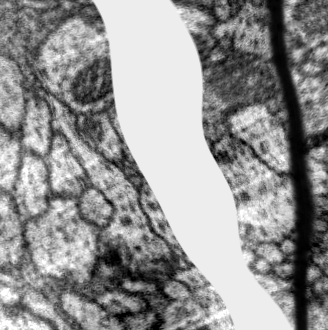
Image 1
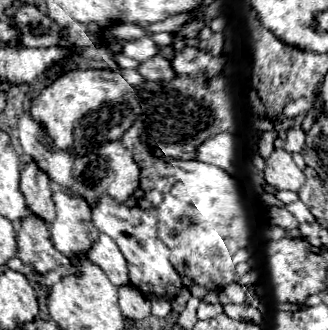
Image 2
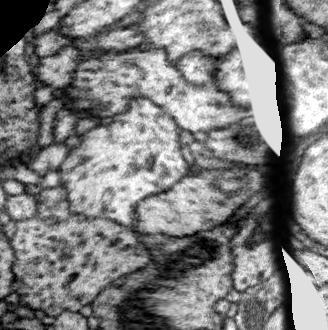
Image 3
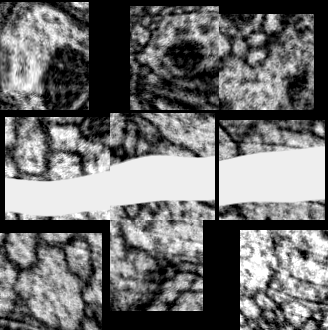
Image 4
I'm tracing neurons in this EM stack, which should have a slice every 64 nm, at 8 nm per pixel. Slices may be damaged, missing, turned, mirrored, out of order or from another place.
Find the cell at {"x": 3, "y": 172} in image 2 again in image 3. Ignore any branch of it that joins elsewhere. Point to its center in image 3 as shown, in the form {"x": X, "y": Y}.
{"x": 317, "y": 7}

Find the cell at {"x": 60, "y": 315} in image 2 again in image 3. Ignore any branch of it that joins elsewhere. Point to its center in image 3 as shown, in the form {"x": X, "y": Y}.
{"x": 188, "y": 22}

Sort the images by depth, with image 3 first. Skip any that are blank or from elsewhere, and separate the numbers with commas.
3, 4, 1, 2

